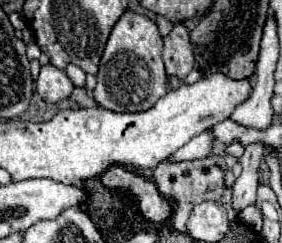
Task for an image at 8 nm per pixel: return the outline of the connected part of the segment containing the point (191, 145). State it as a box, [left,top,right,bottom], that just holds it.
[165,131,211,161]

